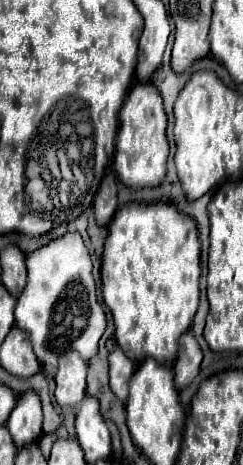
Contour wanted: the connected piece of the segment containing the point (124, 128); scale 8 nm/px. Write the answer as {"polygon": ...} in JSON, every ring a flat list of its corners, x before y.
{"polygon":[[138,82,130,90,120,110,114,168,124,186,142,190,142,188,156,188,162,184,166,176,166,162,168,162,168,140,166,140,166,114,162,106,162,96,152,82,146,84]]}

